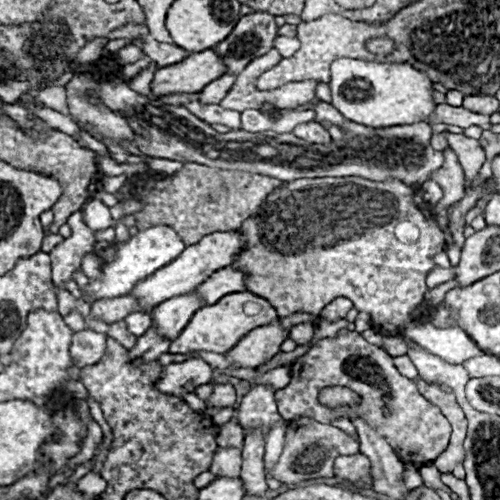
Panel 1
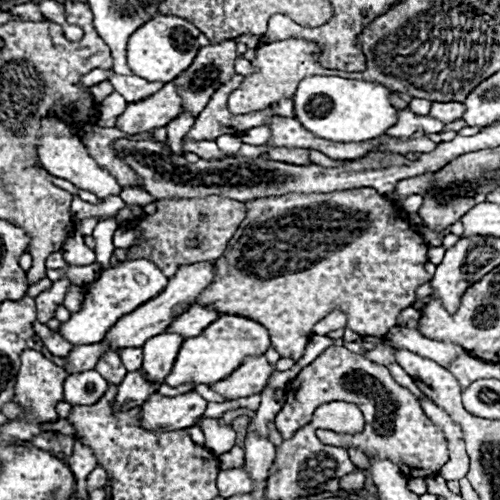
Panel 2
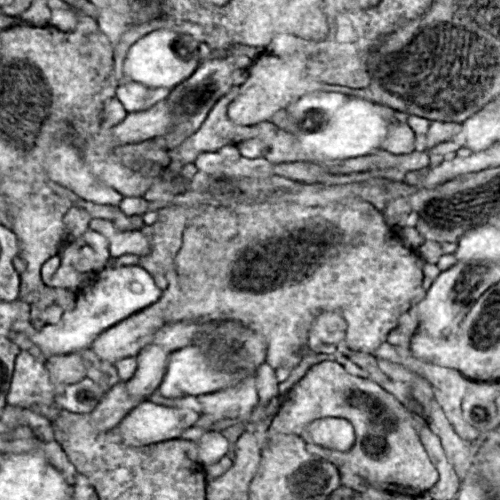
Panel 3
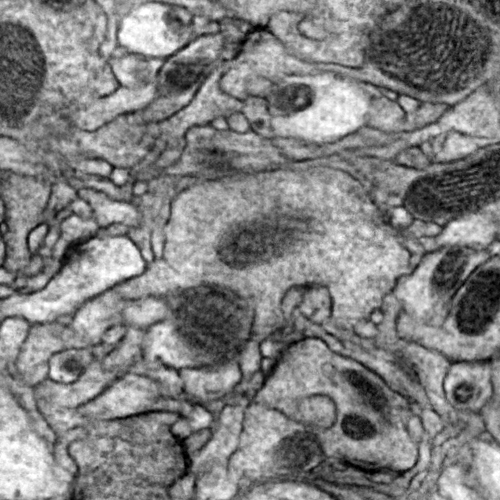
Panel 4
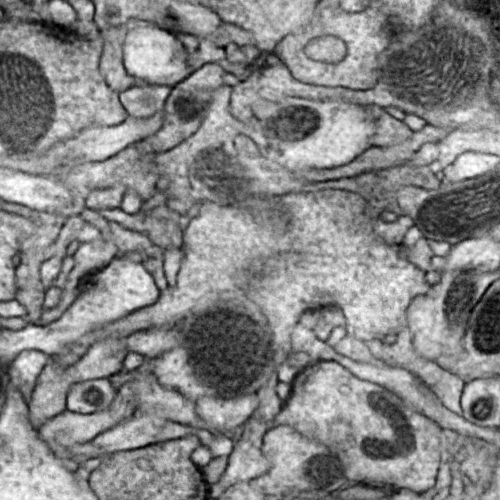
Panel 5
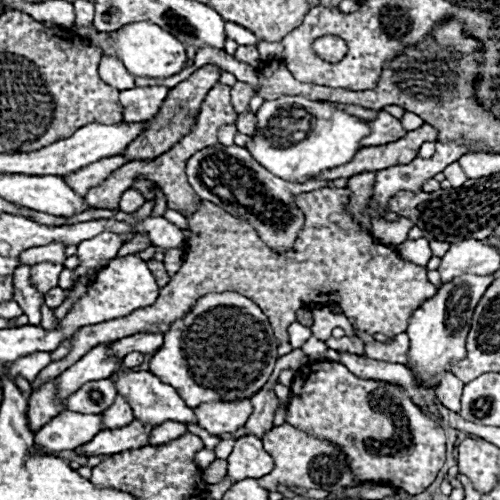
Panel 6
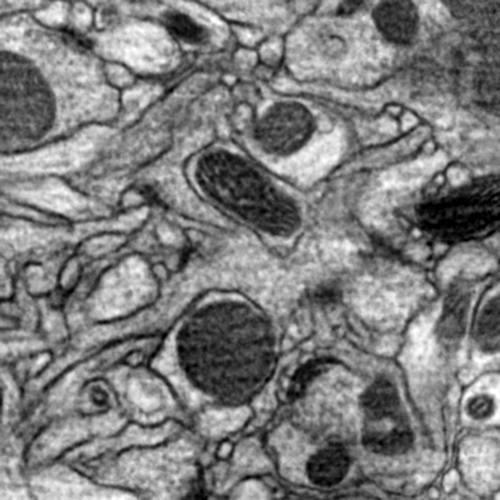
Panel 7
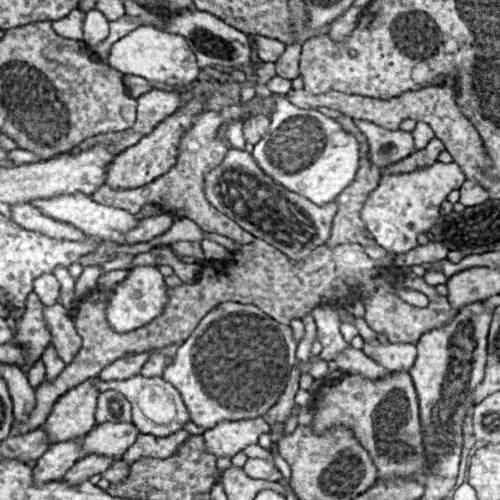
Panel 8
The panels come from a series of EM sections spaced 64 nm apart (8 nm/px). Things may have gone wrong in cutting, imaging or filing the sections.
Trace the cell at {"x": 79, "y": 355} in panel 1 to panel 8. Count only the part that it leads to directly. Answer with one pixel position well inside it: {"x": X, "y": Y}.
{"x": 112, "y": 408}

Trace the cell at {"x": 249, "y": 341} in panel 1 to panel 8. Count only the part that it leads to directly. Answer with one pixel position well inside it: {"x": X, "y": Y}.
{"x": 229, "y": 438}

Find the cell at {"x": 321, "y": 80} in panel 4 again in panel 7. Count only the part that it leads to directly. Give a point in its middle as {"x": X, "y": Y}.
{"x": 293, "y": 137}

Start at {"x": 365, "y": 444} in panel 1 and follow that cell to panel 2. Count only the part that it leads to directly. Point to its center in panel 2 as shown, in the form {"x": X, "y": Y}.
{"x": 392, "y": 487}

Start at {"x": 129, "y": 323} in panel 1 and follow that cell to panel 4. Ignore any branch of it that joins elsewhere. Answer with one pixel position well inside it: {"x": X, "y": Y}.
{"x": 115, "y": 335}

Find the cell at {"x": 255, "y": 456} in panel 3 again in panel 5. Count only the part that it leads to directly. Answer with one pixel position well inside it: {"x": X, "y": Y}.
{"x": 257, "y": 431}

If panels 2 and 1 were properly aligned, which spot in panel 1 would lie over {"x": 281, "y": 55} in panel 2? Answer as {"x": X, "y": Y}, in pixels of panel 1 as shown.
{"x": 316, "y": 34}

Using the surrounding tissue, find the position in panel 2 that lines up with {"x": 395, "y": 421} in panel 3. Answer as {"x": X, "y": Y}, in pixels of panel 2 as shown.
{"x": 404, "y": 403}

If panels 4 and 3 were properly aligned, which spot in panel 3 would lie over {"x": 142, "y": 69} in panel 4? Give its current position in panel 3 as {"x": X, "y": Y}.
{"x": 150, "y": 98}

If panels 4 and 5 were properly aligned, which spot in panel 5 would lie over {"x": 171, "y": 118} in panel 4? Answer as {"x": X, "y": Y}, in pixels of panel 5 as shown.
{"x": 180, "y": 146}

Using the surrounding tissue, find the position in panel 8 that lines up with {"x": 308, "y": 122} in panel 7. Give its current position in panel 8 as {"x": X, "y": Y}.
{"x": 324, "y": 135}

